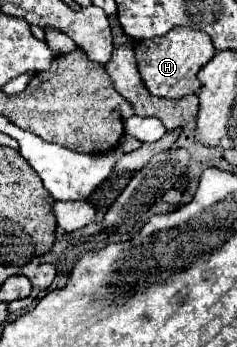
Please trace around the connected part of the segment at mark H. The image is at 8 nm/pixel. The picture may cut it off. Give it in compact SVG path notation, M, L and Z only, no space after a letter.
M182 27L168 31L164 37L140 41L140 43L136 43L134 51L136 51L142 81L146 83L148 91L152 95L168 97L168 99L180 99L184 95L198 93L200 81L196 79L196 73L216 53L216 49L206 33L194 31L194 29L182 29Z

